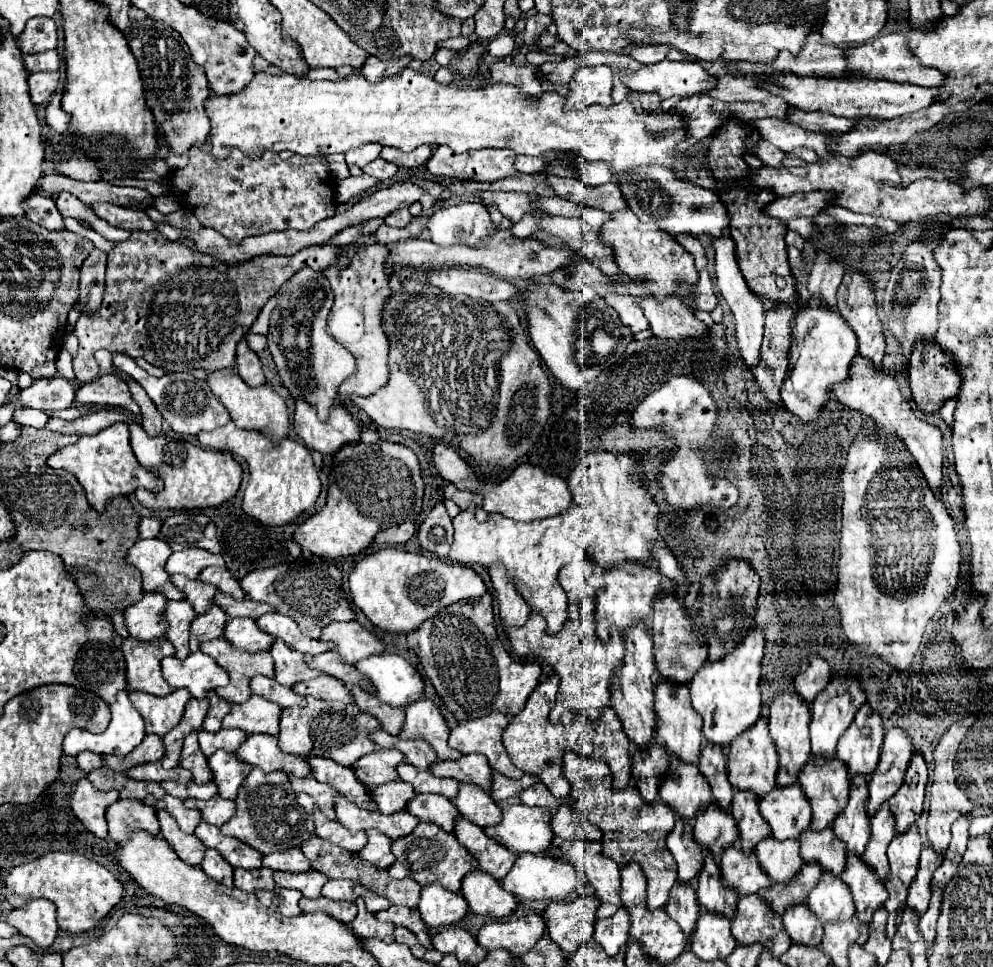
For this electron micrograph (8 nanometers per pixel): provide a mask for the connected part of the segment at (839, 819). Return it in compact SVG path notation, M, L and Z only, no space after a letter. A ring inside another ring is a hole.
M854 776L850 782L850 798L846 808L836 816L834 832L846 844L848 852L856 852L858 856L864 854L864 848L870 838L870 816L866 810L868 800L868 786L862 776Z

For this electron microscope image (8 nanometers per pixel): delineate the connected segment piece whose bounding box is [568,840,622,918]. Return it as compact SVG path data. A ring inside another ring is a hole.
M576 840L568 852L568 860L576 866L576 870L584 872L588 882L592 884L596 896L602 900L598 916L608 918L620 906L620 864L612 862L602 854L600 842L590 840Z

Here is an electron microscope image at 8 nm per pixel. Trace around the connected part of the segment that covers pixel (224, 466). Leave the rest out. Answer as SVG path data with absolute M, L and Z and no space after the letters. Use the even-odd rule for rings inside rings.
M128 422L128 426L130 426L130 442L138 462L144 468L152 470L154 474L158 472L158 476L166 484L164 490L158 494L148 490L136 490L136 498L144 508L150 508L150 510L212 508L236 496L242 480L242 466L234 460L232 454L206 450L202 446L194 446L192 442L184 442L184 438L174 438L166 434L148 436L144 428L136 422ZM184 448L186 448L186 460L184 460Z

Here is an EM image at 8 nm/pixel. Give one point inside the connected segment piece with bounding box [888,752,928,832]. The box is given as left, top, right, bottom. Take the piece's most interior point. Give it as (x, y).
(906, 805)

